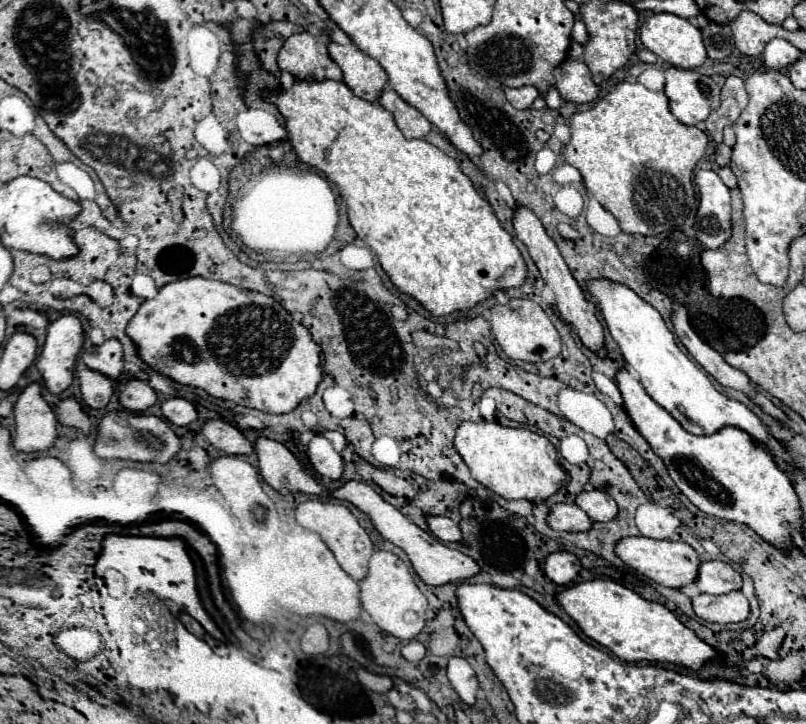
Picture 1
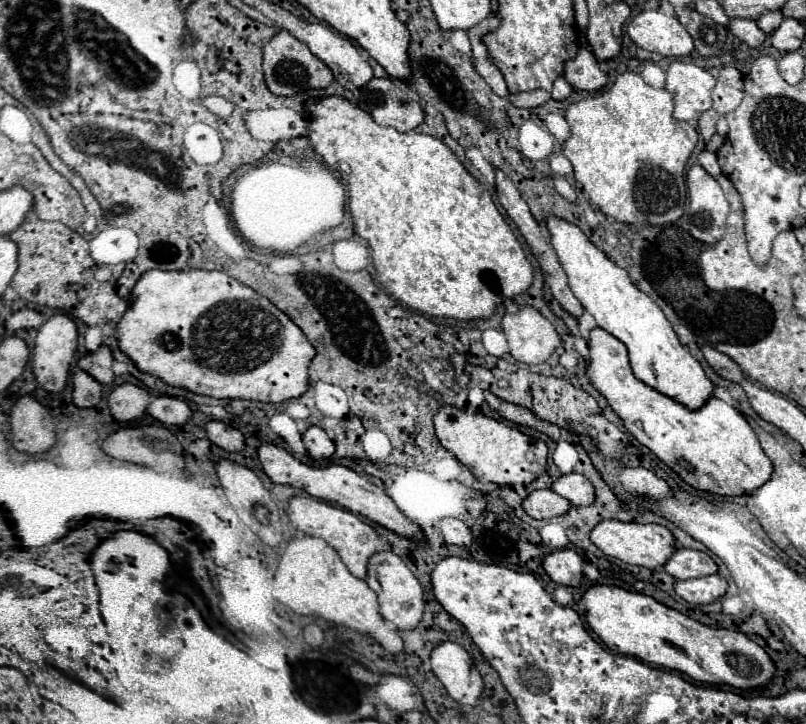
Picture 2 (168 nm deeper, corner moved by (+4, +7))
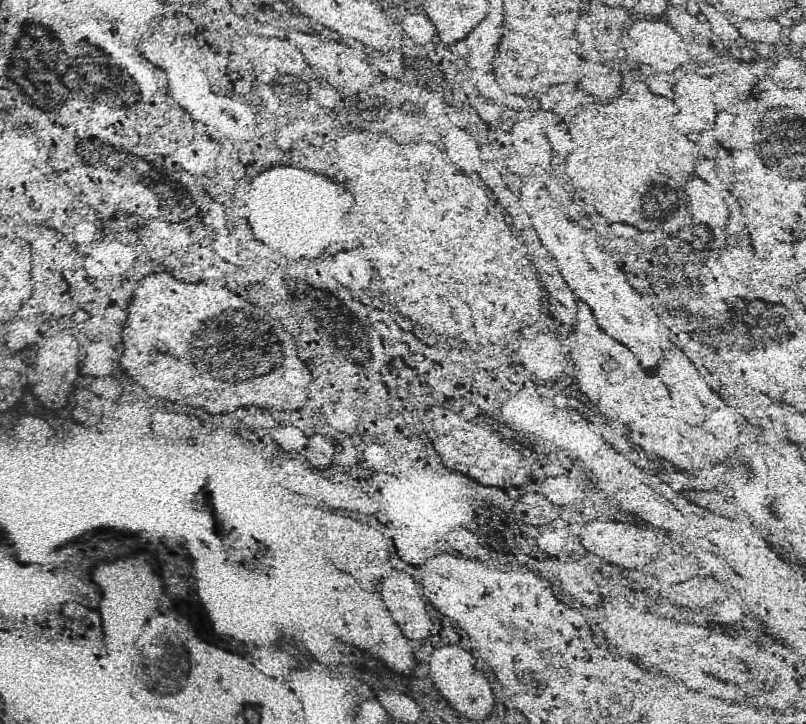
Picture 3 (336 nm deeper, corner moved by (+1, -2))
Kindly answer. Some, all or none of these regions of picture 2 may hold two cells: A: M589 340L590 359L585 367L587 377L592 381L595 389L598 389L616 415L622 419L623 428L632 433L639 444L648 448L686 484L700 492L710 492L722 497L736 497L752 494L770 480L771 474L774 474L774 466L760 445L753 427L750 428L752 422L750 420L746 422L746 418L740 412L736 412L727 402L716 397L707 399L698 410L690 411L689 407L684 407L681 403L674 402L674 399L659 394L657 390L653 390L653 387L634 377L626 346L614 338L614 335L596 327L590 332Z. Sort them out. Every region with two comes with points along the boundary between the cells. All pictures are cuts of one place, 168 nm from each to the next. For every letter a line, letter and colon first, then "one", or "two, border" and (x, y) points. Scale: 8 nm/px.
A: one

